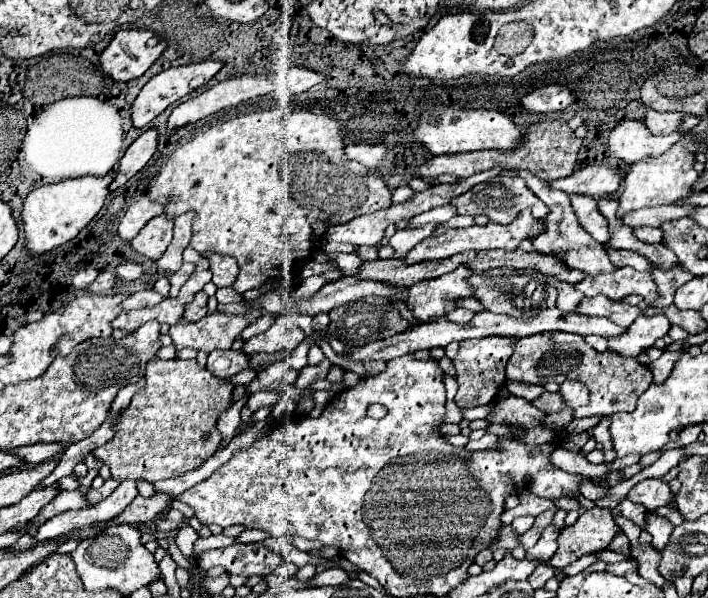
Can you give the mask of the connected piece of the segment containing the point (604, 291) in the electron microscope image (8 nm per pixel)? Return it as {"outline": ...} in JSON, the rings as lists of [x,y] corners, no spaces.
{"outline":[[[619,267],[613,273],[607,275],[595,275],[579,281],[575,285],[585,297],[595,297],[595,295],[605,295],[609,299],[621,299],[625,295],[637,293],[641,295],[649,305],[659,299],[659,289],[657,283],[653,281],[651,273],[641,273],[635,271],[633,267]]]}

